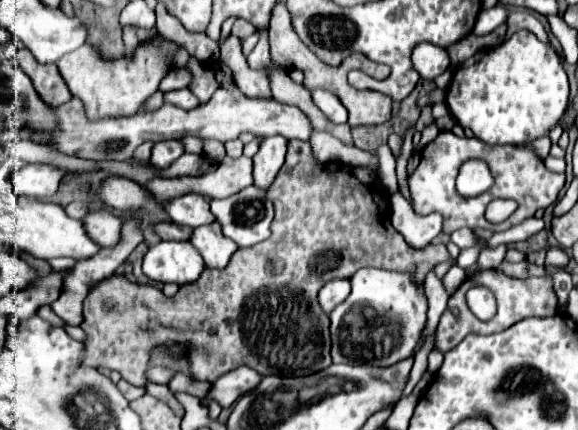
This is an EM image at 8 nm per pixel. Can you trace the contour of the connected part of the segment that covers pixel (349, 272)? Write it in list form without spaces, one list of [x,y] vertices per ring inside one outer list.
[[[290,140],[288,142],[288,152],[286,152],[286,162],[284,166],[280,168],[274,184],[268,188],[268,194],[270,194],[270,200],[274,202],[274,210],[276,210],[276,216],[274,216],[274,222],[272,222],[272,236],[252,248],[238,248],[232,256],[232,260],[228,262],[226,268],[222,270],[212,270],[212,268],[206,268],[200,278],[192,284],[184,284],[180,286],[178,294],[172,296],[172,298],[166,298],[158,288],[154,286],[148,286],[148,284],[132,284],[126,276],[122,274],[114,274],[106,280],[102,280],[100,284],[92,286],[90,288],[90,294],[86,298],[86,306],[84,306],[84,322],[80,324],[80,328],[88,334],[88,340],[86,340],[86,358],[84,362],[88,366],[94,366],[94,368],[108,368],[108,370],[118,370],[122,374],[124,380],[128,380],[130,384],[134,386],[142,386],[146,388],[150,384],[146,372],[148,372],[148,364],[150,364],[150,352],[154,352],[158,346],[162,346],[164,342],[168,340],[174,340],[174,342],[180,342],[180,344],[188,344],[188,352],[186,352],[186,358],[188,358],[188,370],[190,370],[190,378],[194,382],[202,382],[202,380],[208,380],[208,382],[214,382],[218,380],[222,374],[242,366],[242,364],[248,364],[248,366],[254,366],[254,370],[258,370],[260,374],[282,374],[282,376],[306,376],[306,374],[312,374],[316,370],[324,370],[328,364],[332,364],[330,360],[330,332],[328,332],[328,326],[330,326],[330,320],[326,314],[322,314],[318,302],[316,302],[316,294],[318,290],[330,282],[330,280],[338,280],[338,278],[352,278],[356,270],[364,268],[364,266],[376,266],[376,268],[384,268],[384,270],[396,270],[396,272],[408,272],[412,274],[414,282],[418,286],[422,286],[426,274],[430,272],[432,266],[444,262],[444,260],[450,260],[454,264],[454,258],[448,254],[446,246],[444,244],[436,244],[436,246],[426,246],[426,250],[416,250],[416,248],[410,248],[406,244],[406,240],[402,238],[402,234],[398,230],[394,230],[394,236],[392,236],[392,224],[390,224],[390,200],[388,200],[388,192],[386,188],[382,188],[382,184],[376,180],[376,176],[368,170],[368,168],[352,168],[352,166],[340,166],[340,164],[318,164],[314,158],[312,158],[312,148],[310,148],[310,142],[302,142],[302,140]]]

